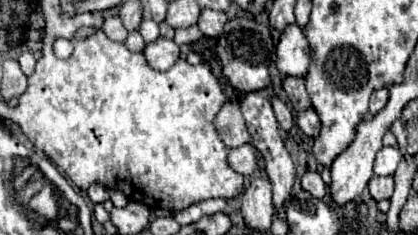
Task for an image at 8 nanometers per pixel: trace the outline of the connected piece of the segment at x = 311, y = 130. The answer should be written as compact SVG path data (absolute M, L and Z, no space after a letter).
M314 109L298 111L296 123L298 123L298 127L300 127L308 137L316 137L316 135L318 135L318 115L314 113Z

